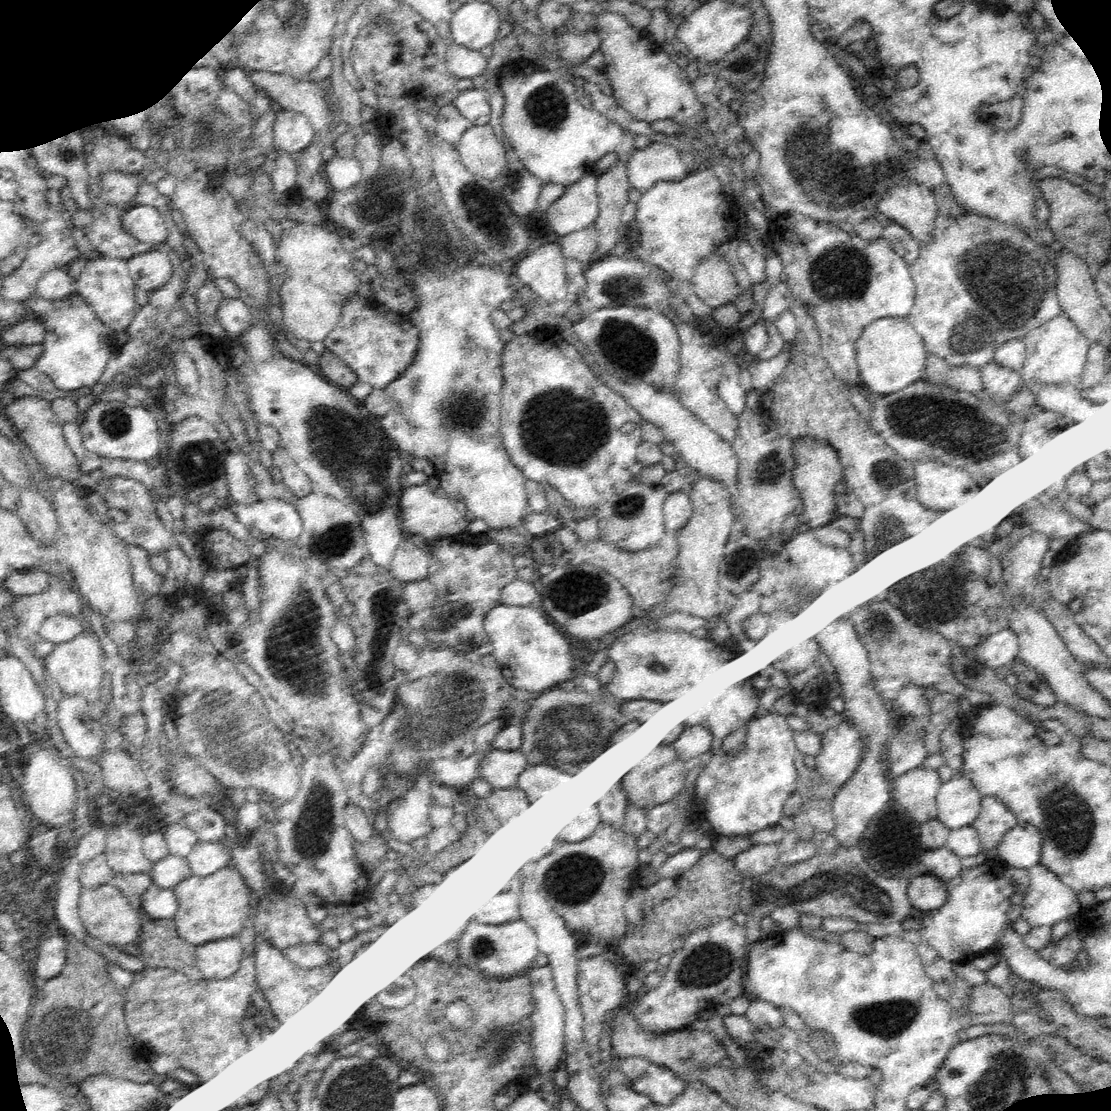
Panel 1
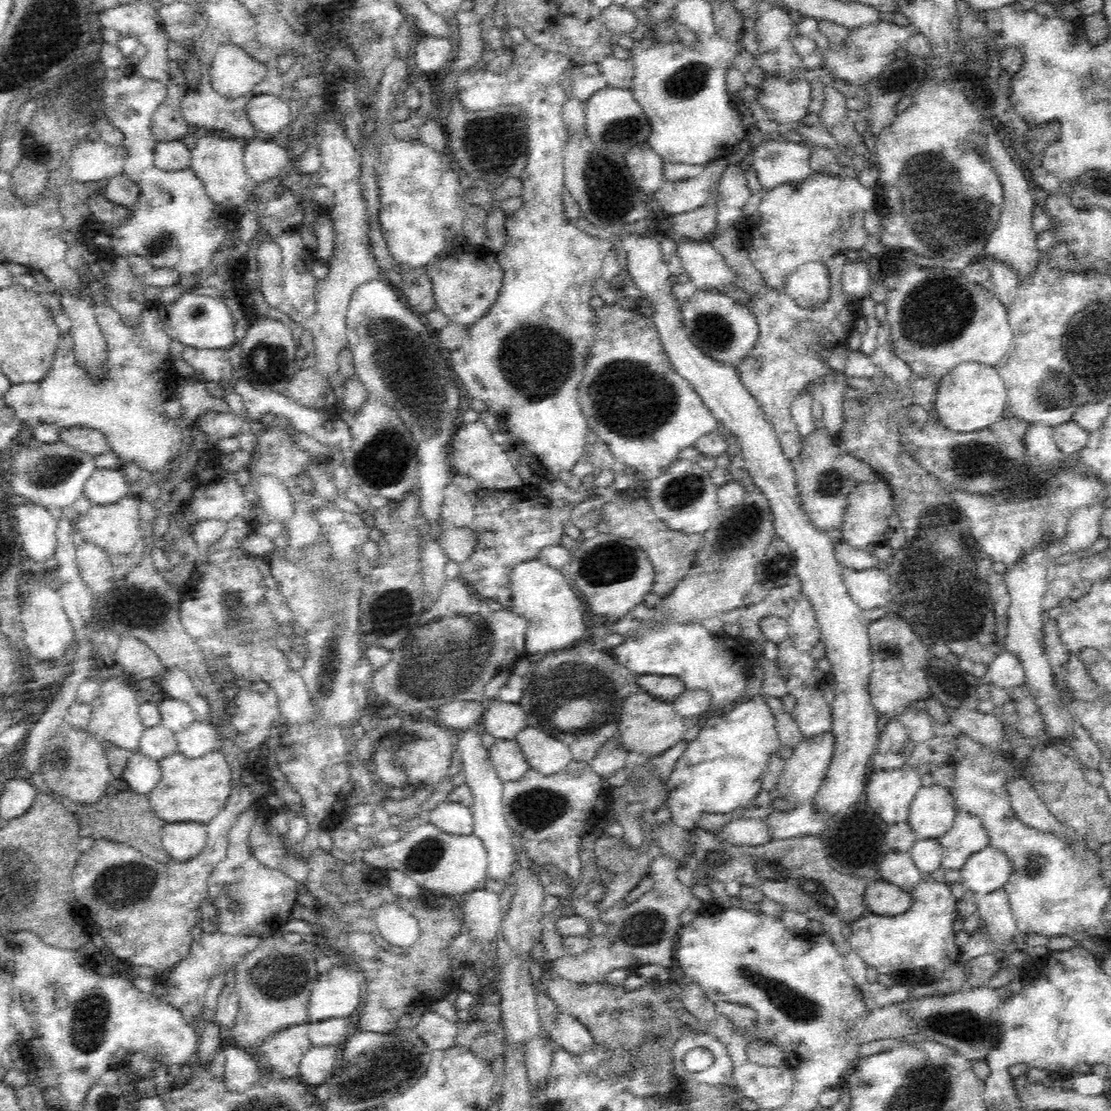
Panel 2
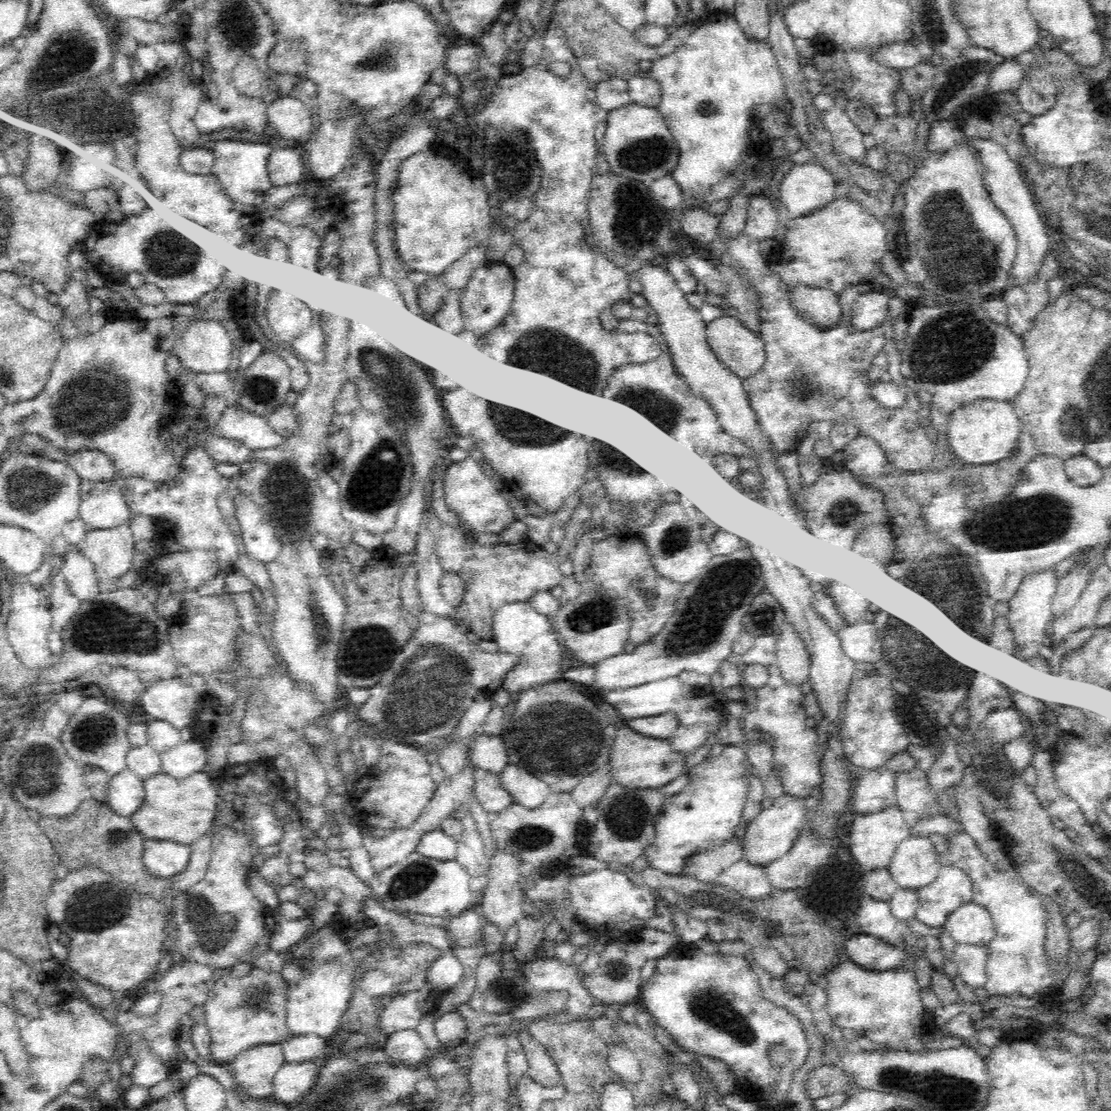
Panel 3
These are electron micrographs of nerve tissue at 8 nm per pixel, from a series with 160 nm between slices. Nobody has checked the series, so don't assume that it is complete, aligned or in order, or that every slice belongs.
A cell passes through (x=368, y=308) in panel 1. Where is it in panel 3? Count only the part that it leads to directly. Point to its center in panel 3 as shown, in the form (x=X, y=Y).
(x=487, y=299)

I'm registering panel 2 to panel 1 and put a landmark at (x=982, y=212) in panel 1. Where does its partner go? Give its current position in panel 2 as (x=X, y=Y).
(x=1087, y=278)

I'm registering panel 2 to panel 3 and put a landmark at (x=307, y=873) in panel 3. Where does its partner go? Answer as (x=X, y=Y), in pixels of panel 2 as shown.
(x=330, y=849)

